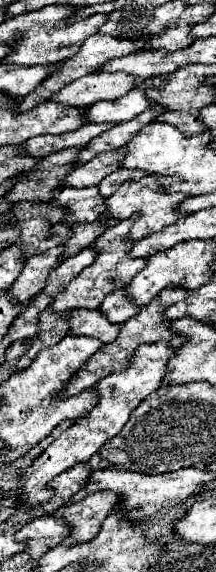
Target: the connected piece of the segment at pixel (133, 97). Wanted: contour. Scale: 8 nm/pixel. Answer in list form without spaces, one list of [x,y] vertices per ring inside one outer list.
[[[137,87],[121,99],[97,101],[95,105],[91,105],[87,113],[87,121],[89,123],[105,123],[105,121],[123,123],[143,113],[147,107],[151,107],[151,103],[147,103],[147,95],[143,95],[143,87]]]

